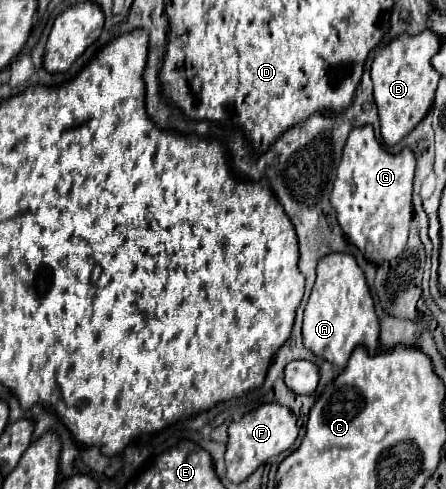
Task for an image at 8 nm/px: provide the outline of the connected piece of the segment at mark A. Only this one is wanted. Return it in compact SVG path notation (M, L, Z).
M328 254L316 268L316 282L304 310L302 326L304 346L330 364L344 368L356 346L366 346L370 354L378 352L378 316L368 290L366 276L352 254Z

